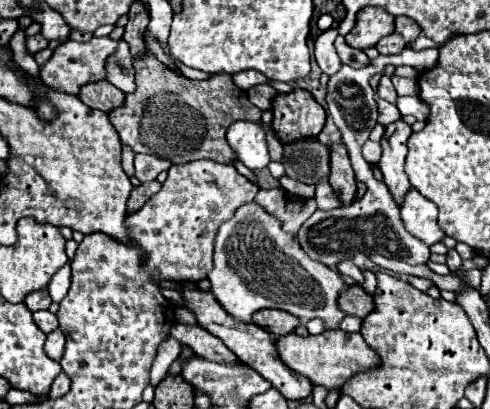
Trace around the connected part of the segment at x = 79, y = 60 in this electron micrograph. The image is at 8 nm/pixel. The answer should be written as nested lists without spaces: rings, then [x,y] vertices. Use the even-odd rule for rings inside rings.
[[[93,37],[91,41],[87,43],[81,43],[73,40],[68,40],[64,45],[59,45],[51,59],[41,67],[41,75],[39,79],[51,87],[51,89],[57,89],[57,91],[63,91],[63,93],[71,93],[71,95],[77,95],[79,93],[79,87],[85,85],[85,83],[91,83],[91,81],[101,81],[105,79],[105,61],[111,53],[115,53],[117,49],[117,41],[109,39],[109,37]]]

